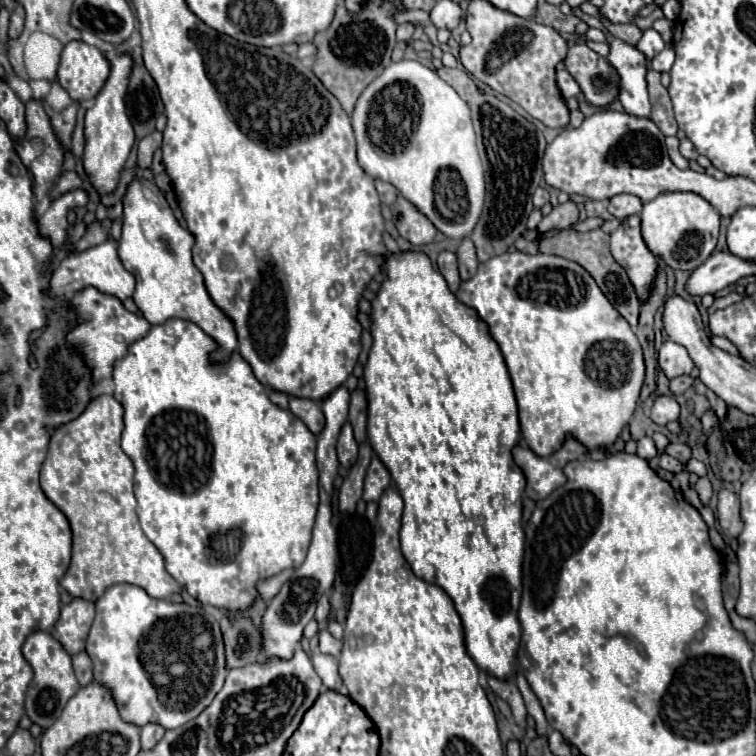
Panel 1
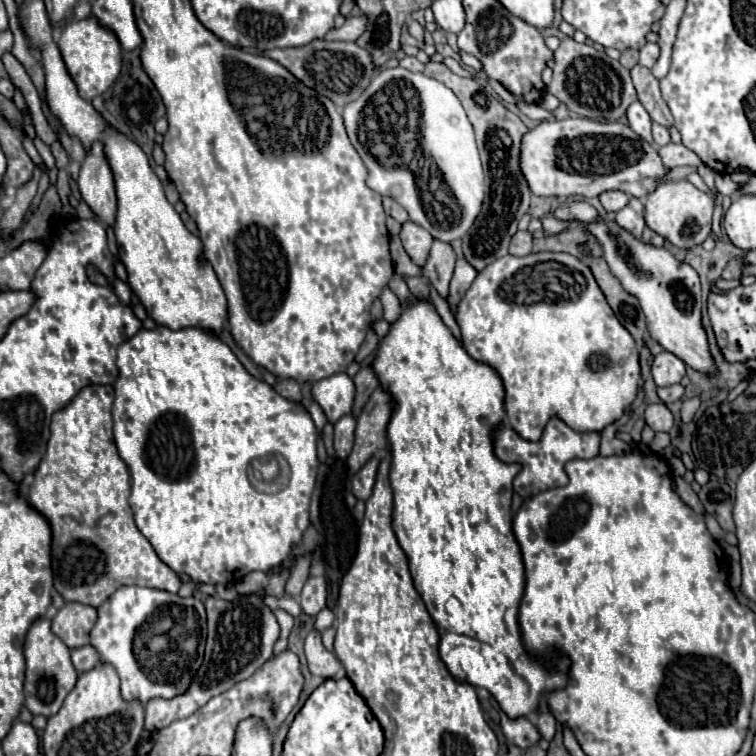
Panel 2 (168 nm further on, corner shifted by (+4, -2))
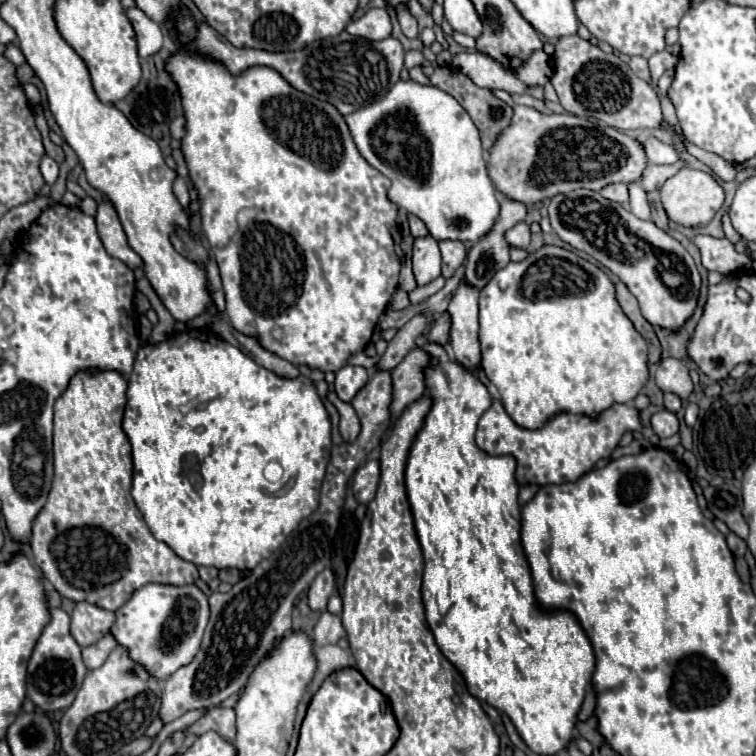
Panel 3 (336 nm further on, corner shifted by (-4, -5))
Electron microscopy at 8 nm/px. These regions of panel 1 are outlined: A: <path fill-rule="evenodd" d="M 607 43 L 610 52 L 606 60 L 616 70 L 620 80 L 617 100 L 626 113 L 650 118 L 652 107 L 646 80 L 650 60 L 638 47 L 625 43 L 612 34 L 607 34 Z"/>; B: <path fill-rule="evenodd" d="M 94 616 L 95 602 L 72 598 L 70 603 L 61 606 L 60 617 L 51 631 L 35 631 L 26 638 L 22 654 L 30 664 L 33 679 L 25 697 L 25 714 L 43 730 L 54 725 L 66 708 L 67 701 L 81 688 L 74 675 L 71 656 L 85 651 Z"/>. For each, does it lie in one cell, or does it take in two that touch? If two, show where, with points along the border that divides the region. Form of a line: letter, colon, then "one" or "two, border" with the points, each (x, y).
A: one
B: two, border (48, 633), (59, 642), (70, 656)

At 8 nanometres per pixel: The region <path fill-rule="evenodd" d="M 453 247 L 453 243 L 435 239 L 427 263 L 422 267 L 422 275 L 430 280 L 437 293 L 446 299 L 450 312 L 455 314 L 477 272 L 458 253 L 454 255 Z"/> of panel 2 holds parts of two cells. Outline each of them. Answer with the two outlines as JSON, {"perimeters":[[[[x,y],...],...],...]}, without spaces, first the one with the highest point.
{"perimeters":[[[[435,239],[427,263],[422,267],[422,275],[430,280],[433,288],[442,298],[448,296],[455,262],[459,257],[458,253],[454,255],[453,247],[453,243]]],[[[459,256],[455,262],[455,268],[450,281],[448,296],[445,297],[450,312],[455,314],[458,304],[462,300],[462,296],[471,287],[471,283],[476,279],[477,272],[466,259]]]]}

